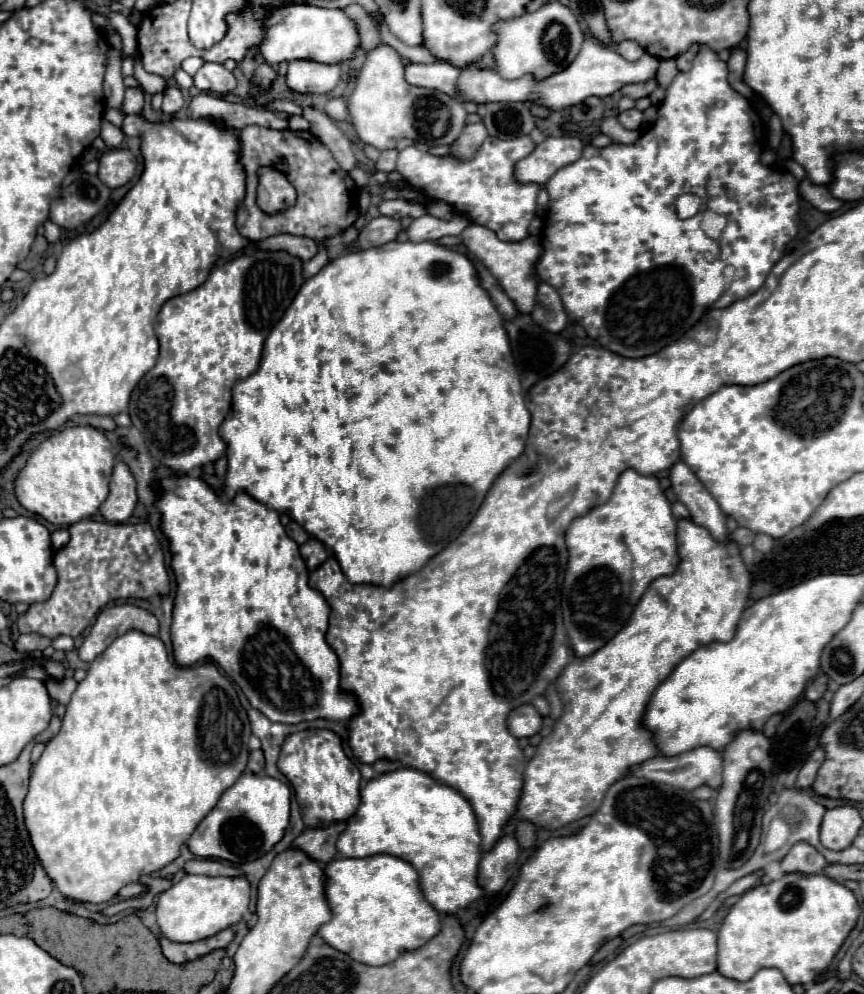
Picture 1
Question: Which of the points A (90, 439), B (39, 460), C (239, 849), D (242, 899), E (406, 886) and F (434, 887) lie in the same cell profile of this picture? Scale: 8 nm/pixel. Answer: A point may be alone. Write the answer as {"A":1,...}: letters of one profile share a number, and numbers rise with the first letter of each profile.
{"A":1,"B":1,"C":2,"D":3,"E":4,"F":5}

